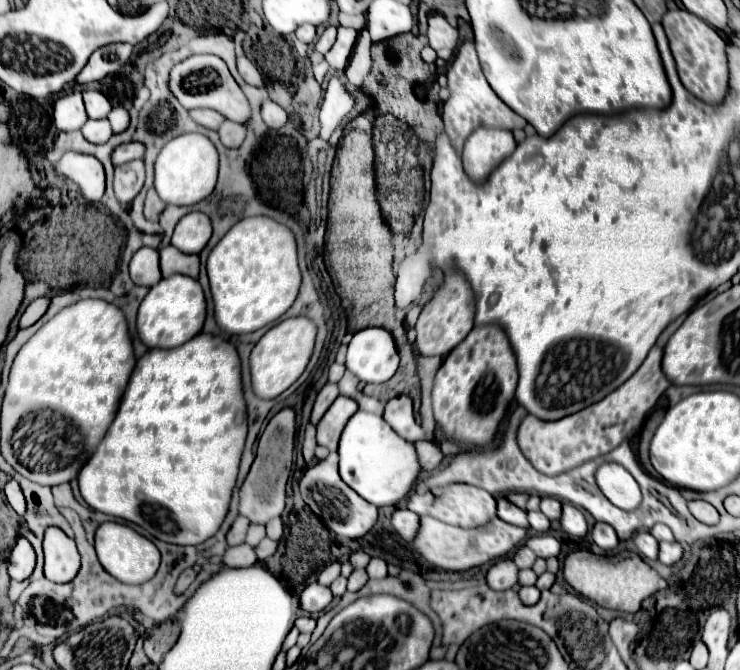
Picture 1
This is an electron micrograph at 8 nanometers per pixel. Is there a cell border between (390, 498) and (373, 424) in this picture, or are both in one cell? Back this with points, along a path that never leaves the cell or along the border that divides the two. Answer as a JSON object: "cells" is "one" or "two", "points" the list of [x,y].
{"cells":"one","points":[[374,461]]}

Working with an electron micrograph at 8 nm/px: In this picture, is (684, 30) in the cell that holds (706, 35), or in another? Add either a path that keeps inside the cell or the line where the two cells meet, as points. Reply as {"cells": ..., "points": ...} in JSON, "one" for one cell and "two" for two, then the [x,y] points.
{"cells":"one","points":[[700,37]]}

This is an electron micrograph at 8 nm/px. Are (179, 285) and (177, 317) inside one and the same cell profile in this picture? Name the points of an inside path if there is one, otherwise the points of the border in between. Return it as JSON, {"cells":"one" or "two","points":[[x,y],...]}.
{"cells":"one","points":[[179,301]]}

